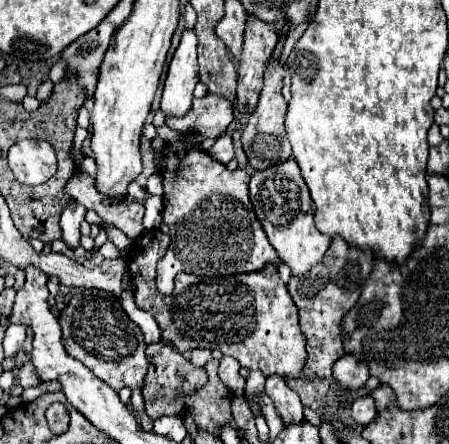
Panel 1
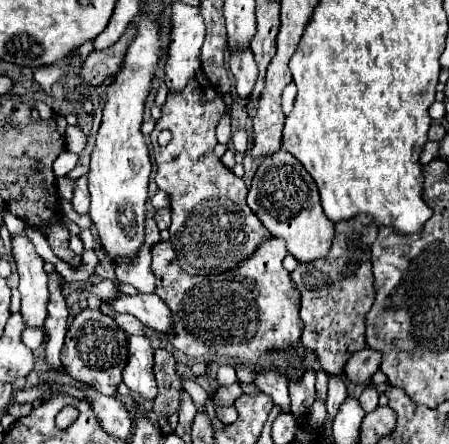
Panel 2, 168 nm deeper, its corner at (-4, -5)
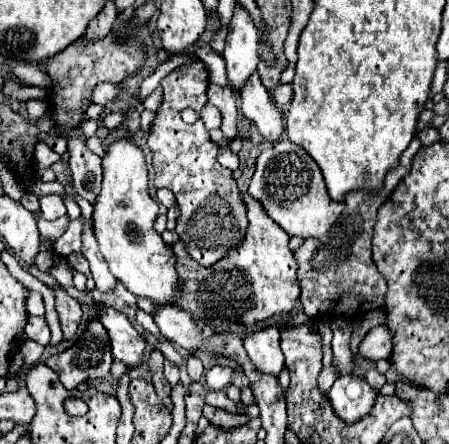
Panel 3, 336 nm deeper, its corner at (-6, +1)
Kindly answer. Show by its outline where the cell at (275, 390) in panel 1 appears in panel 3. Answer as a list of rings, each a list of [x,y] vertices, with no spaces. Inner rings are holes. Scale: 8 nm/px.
[[[267,327],[261,331],[255,331],[243,339],[247,355],[251,357],[253,365],[261,373],[279,375],[283,369],[283,353],[279,347],[279,329]]]

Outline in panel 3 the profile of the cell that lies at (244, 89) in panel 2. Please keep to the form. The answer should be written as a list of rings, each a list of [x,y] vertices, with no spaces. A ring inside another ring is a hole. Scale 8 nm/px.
[[[253,73],[241,91],[241,109],[249,121],[253,121],[265,141],[277,143],[285,131],[283,113],[271,101],[263,87],[259,73]]]

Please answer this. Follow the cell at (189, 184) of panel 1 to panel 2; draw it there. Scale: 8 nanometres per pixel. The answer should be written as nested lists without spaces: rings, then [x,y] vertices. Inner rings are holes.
[[[189,81],[181,95],[167,97],[163,117],[151,133],[151,145],[157,161],[155,183],[171,197],[171,243],[181,269],[189,275],[231,271],[249,259],[249,255],[253,255],[253,251],[271,237],[245,201],[247,187],[243,179],[235,177],[233,171],[229,171],[213,153],[213,147],[218,143],[215,127],[227,111],[229,109],[223,97],[221,105],[213,105],[211,111],[207,105],[201,105],[201,85],[197,81]],[[163,129],[173,133],[171,143],[165,147],[157,143],[157,135]]]

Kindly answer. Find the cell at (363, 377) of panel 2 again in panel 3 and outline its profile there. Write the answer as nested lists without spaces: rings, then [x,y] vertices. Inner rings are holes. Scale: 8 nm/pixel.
[[[385,325],[373,327],[365,335],[365,339],[359,347],[359,355],[363,359],[373,361],[373,363],[379,361],[379,359],[389,359],[391,351],[393,351],[393,337],[391,337],[391,331]]]

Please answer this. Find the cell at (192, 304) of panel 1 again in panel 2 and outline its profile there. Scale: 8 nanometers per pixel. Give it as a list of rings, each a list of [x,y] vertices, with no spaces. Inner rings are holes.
[[[273,237],[265,241],[253,257],[235,271],[209,277],[187,275],[177,263],[171,241],[153,245],[151,255],[151,271],[157,279],[155,293],[171,309],[173,319],[173,335],[167,335],[167,339],[187,357],[229,357],[235,361],[237,379],[241,383],[253,383],[259,373],[261,357],[271,351],[287,351],[301,341],[303,323],[299,319],[299,291],[281,265],[287,255],[283,239]]]

